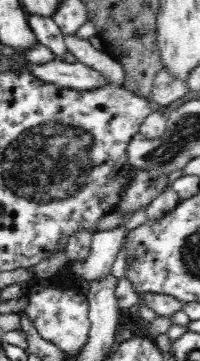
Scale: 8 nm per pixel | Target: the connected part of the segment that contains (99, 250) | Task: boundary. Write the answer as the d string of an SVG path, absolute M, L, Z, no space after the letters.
M127 224L122 227L95 232L92 236L89 256L83 262L77 261L72 271L79 278L99 280L111 272L117 253L121 250L127 230Z

